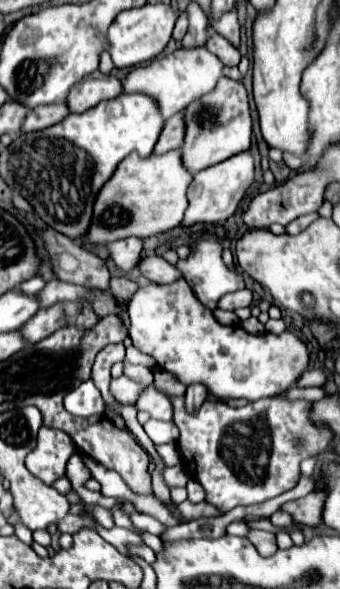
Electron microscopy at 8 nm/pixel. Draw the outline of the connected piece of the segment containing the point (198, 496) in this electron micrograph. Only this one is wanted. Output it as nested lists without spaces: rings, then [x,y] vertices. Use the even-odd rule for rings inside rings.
[[[188,480],[188,484],[186,484],[186,488],[188,488],[188,500],[190,502],[202,502],[204,500],[204,490],[202,490],[202,484],[198,484],[198,480]]]

